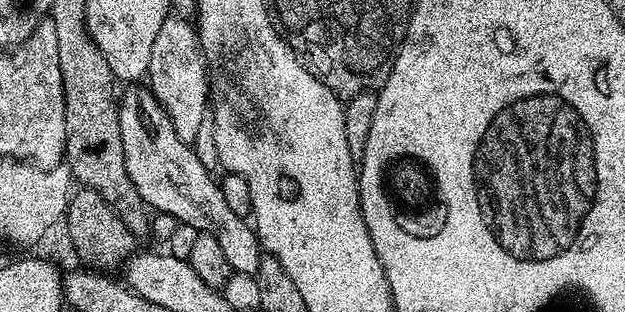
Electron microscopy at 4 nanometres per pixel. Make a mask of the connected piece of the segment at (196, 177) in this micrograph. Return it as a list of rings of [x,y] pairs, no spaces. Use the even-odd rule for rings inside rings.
[[[130,86],[126,93],[120,96],[118,104],[120,134],[123,140],[124,162],[127,163],[129,178],[135,183],[140,198],[155,212],[167,212],[180,224],[187,224],[198,231],[212,233],[224,249],[224,258],[228,258],[231,273],[239,272],[245,276],[254,276],[258,270],[258,263],[264,254],[264,249],[258,242],[257,231],[252,227],[251,221],[236,214],[228,207],[224,199],[221,183],[213,180],[211,169],[206,168],[200,158],[196,158],[193,147],[185,144],[172,130],[172,122],[168,114],[158,105],[158,100],[146,86]]]

